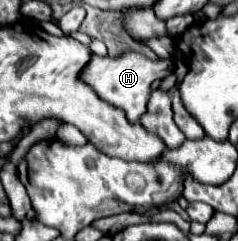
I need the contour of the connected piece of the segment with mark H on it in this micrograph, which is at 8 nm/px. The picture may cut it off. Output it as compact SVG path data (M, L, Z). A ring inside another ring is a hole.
M124 53L122 57L98 57L94 55L84 71L82 81L88 83L104 101L122 107L126 111L126 117L136 123L140 115L146 111L146 103L150 97L150 85L154 79L162 79L170 73L170 61L168 59L156 59L150 61L140 53Z

